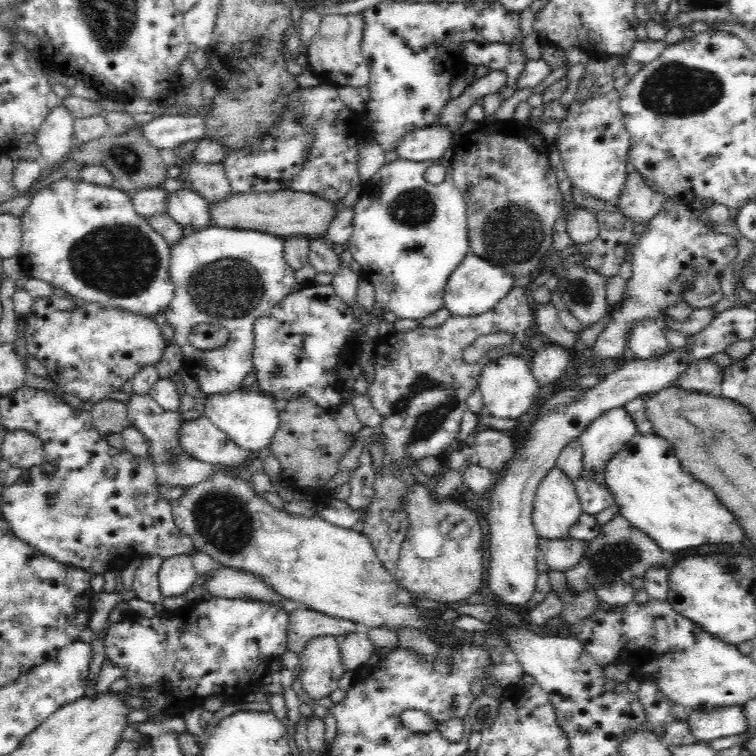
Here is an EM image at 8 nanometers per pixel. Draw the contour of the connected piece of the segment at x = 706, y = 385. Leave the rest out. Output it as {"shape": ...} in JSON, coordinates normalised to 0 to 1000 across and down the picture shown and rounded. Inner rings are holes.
{"shape":[[[939,475],[923,478],[913,476],[910,487],[892,503],[894,512],[902,517],[931,520],[943,525],[952,521],[952,500],[955,500],[954,484],[942,480]]]}

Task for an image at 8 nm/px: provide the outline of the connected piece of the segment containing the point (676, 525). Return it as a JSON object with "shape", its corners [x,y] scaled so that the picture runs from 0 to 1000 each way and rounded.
{"shape":[[[841,571],[832,586],[802,611],[799,634],[811,653],[820,683],[862,712],[884,730],[902,730],[929,720],[979,717],[981,698],[946,652],[902,619],[899,607],[880,579]]]}

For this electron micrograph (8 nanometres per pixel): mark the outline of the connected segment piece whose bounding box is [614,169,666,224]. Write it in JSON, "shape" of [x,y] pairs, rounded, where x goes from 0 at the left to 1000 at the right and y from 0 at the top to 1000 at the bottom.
{"shape":[[[832,224],[825,246],[812,267],[823,286],[840,294],[854,294],[865,288],[877,274],[878,258],[865,253],[849,231]]]}

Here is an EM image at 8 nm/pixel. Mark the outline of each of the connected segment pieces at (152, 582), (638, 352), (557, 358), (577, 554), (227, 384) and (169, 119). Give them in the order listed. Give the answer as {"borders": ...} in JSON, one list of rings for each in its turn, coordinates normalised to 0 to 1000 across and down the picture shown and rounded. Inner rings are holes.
{"borders":[[[[208,734],[185,739],[176,770],[172,772],[172,790],[202,800],[216,795],[209,775],[209,754],[212,754],[213,742],[216,741]]],[[[862,422],[847,425],[829,444],[829,451],[836,463],[833,472],[860,476],[877,472],[889,462],[876,431]]],[[[726,451],[717,460],[706,463],[700,472],[704,478],[702,491],[712,508],[720,511],[738,500],[749,489],[751,471],[751,463]]],[[[713,712],[712,729],[714,739],[725,746],[730,755],[747,757],[759,751],[772,741],[772,733],[778,730],[780,717],[759,713],[724,714]]],[[[278,299],[257,304],[251,311],[225,323],[224,368],[230,376],[230,392],[222,407],[214,413],[230,435],[228,452],[242,468],[241,487],[257,499],[265,516],[272,522],[307,519],[319,513],[319,505],[335,488],[335,431],[337,423],[349,418],[377,392],[388,386],[394,364],[378,349],[376,336],[377,313],[340,303],[308,303]],[[261,429],[292,429],[302,438],[299,455],[283,462],[263,462],[249,451],[249,443]]],[[[212,152],[192,160],[190,181],[209,198],[233,197],[251,187],[267,187],[272,181],[272,163],[266,152]]]]}

